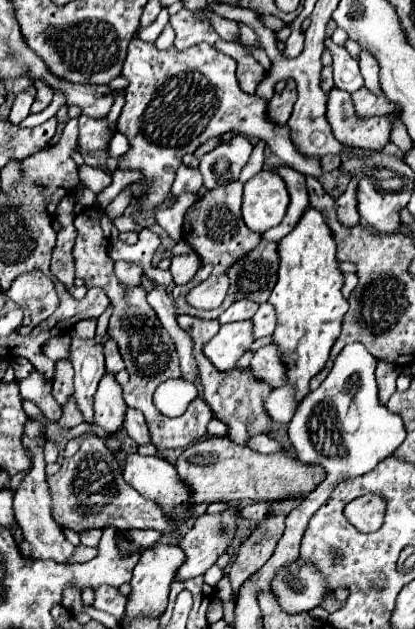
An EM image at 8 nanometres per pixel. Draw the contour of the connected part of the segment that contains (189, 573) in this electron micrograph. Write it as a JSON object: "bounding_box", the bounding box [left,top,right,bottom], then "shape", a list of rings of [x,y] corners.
{"bounding_box":[174,508,238,582],"shape":[[[228,508],[222,514],[202,514],[194,522],[194,526],[184,534],[184,538],[178,542],[178,548],[184,550],[186,560],[184,560],[184,566],[180,566],[180,572],[176,574],[174,580],[184,582],[184,580],[190,580],[190,578],[202,576],[210,566],[214,566],[218,556],[222,552],[226,552],[226,548],[234,540],[232,536],[236,534],[236,522],[238,522],[238,510],[236,508]]]}

